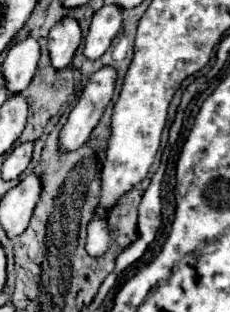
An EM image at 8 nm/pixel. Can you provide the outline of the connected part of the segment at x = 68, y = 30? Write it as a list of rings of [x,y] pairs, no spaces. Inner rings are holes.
[[[72,17],[60,19],[48,35],[48,49],[50,49],[52,65],[56,69],[64,69],[66,65],[70,65],[80,43],[82,43],[82,29],[80,29],[78,19],[72,19]]]

